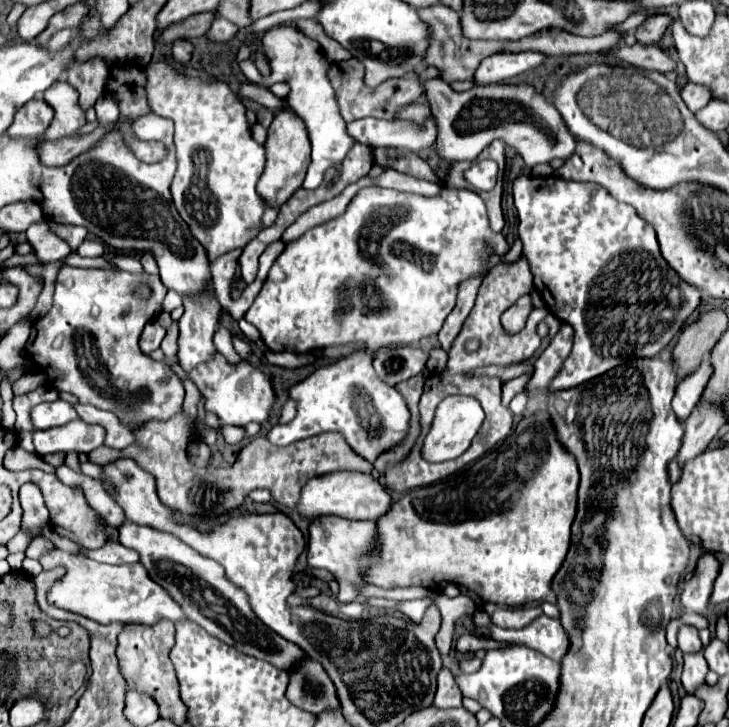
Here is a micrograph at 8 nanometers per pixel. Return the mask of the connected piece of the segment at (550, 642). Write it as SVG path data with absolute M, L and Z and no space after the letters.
M540 616L532 624L528 624L522 630L504 630L494 624L490 624L492 638L494 640L512 640L516 644L530 646L544 656L560 662L564 652L568 652L568 634L562 628L562 624L554 618Z

